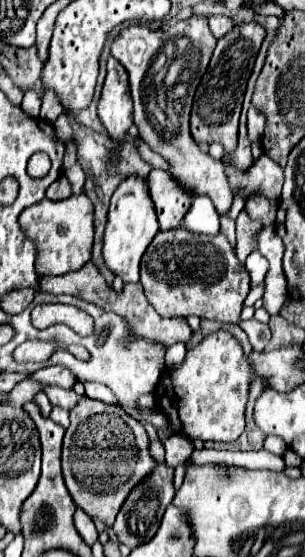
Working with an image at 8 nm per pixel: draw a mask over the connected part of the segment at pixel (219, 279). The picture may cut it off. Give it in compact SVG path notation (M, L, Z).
M179 226L167 232L157 232L141 260L141 284L147 300L161 316L199 316L217 322L239 324L257 352L265 350L271 340L271 328L255 320L239 320L243 300L247 298L249 274L241 264L223 234L207 236L189 232Z

